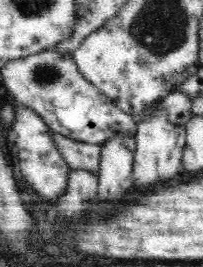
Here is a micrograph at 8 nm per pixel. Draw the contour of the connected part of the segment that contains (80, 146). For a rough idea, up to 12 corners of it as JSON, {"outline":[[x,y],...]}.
{"outline":[[54,133],[54,143],[76,170],[98,175],[100,145]]}

